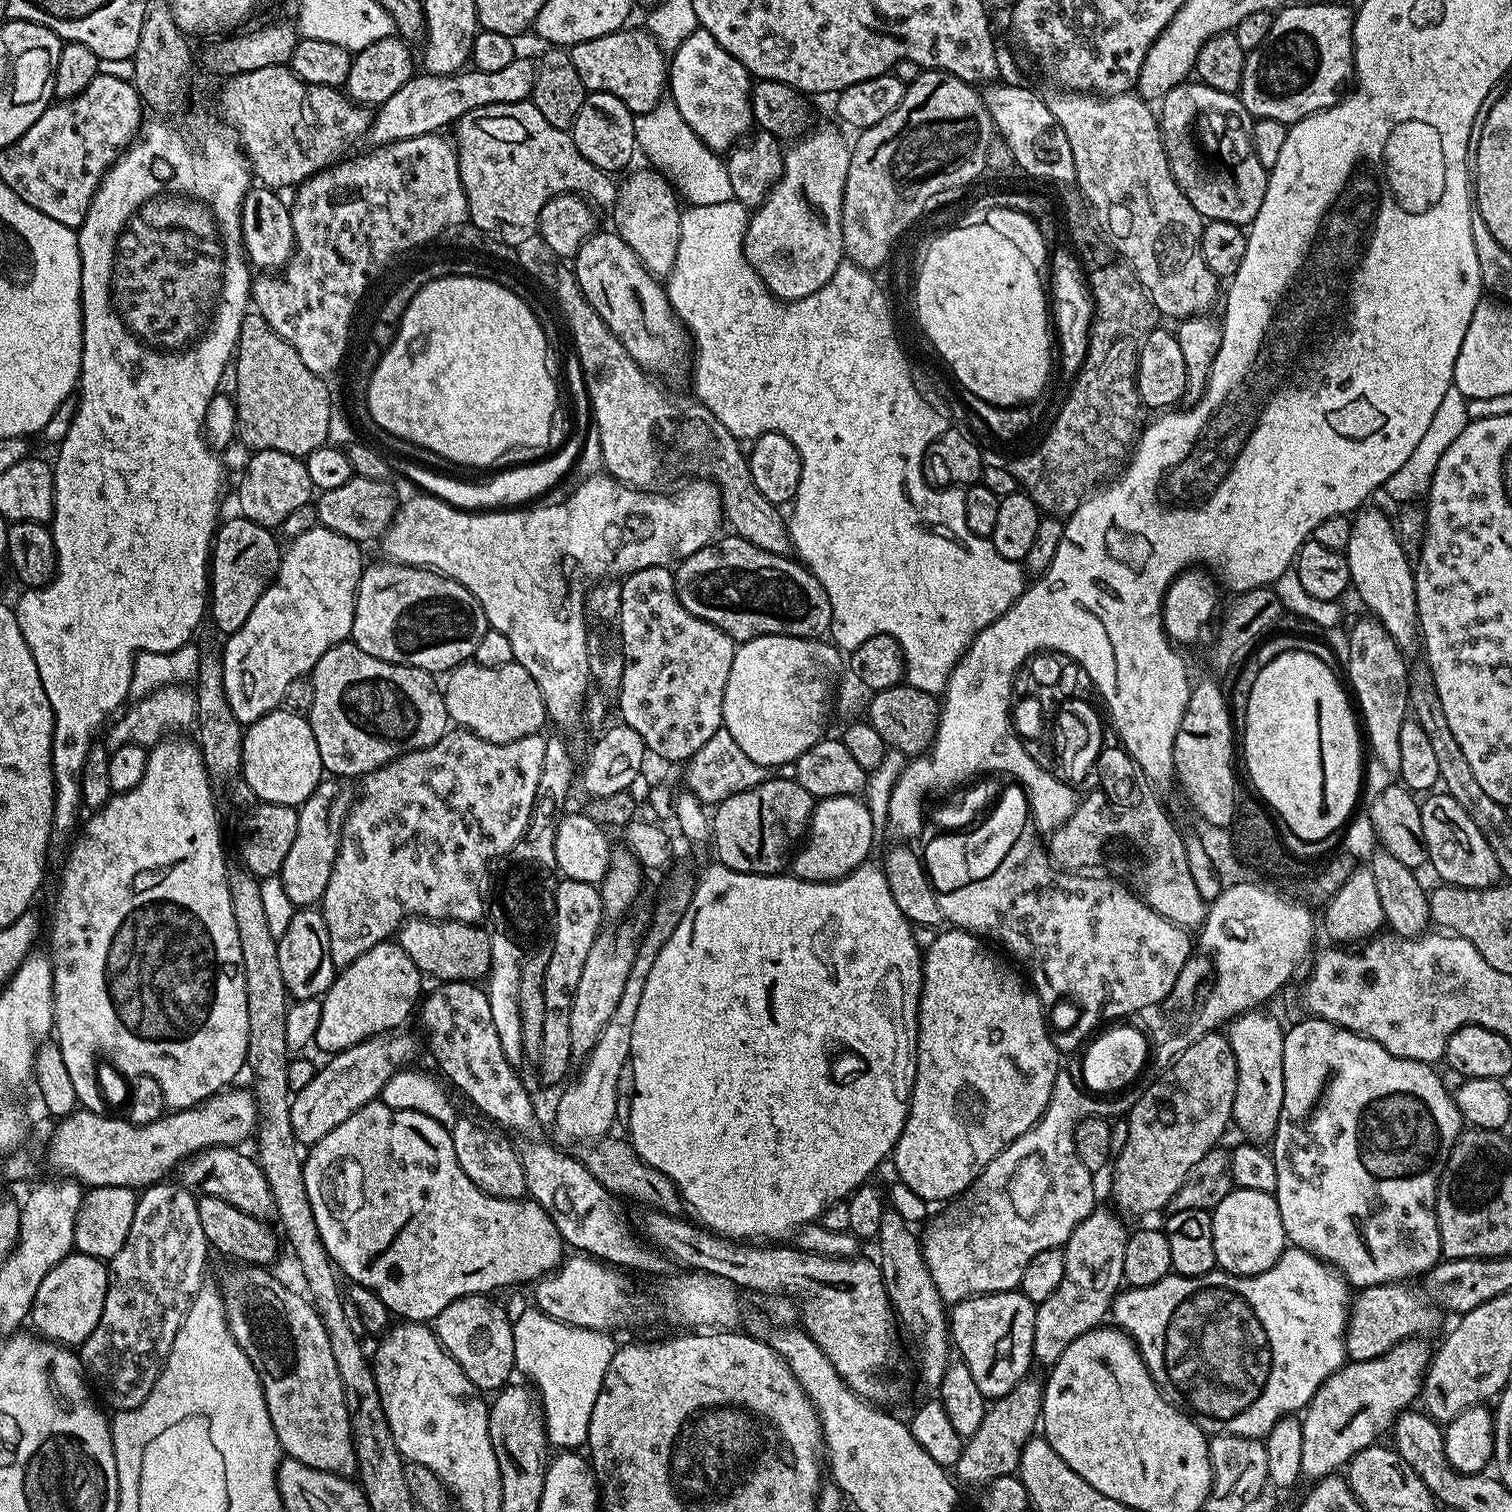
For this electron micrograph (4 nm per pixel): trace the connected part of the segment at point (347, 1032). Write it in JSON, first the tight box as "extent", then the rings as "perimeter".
{"extent":[315,942,422,1054],"perimeter":[[[385,942],[370,946],[366,954],[358,954],[350,966],[337,971],[336,979],[320,1000],[321,1022],[315,1036],[315,1047],[327,1054],[335,1054],[353,1048],[363,1040],[371,1040],[373,1036],[399,1029],[396,1027],[407,1022],[408,1015],[411,1012],[413,1015],[421,999],[420,980],[422,974],[418,966],[410,962],[406,950],[402,950],[399,944]]]}

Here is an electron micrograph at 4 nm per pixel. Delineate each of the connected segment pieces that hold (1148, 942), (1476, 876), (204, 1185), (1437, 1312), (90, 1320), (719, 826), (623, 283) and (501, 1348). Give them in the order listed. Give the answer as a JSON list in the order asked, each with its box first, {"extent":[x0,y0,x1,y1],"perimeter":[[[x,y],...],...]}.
[{"extent":[936,834,1194,1016],"perimeter":[[[1025,834],[1006,854],[1006,858],[1001,865],[988,877],[969,882],[966,886],[961,886],[958,890],[952,890],[949,893],[936,892],[936,898],[938,906],[941,907],[943,919],[951,927],[963,928],[965,932],[971,932],[972,935],[987,938],[989,941],[997,940],[1009,952],[1007,955],[1017,965],[1024,964],[1025,969],[1023,968],[1023,971],[1030,977],[1031,987],[1045,1005],[1051,1006],[1055,1000],[1060,1000],[1063,996],[1073,996],[1080,1003],[1080,1008],[1086,1015],[1096,1016],[1103,1010],[1104,1000],[1121,1000],[1128,1008],[1144,1008],[1147,1004],[1154,1003],[1155,1000],[1156,1003],[1162,1002],[1171,993],[1175,980],[1182,971],[1182,966],[1186,964],[1188,957],[1194,952],[1192,940],[1188,937],[1191,935],[1181,928],[1179,924],[1170,922],[1165,916],[1160,916],[1153,908],[1146,906],[1143,900],[1119,879],[1113,878],[1108,874],[1099,874],[1100,876],[1088,875],[1092,874],[1073,874],[1071,871],[1061,870],[1046,851],[1045,845],[1043,848],[1031,834]]]},{"extent":[1419,790,1501,888],"perimeter":[[[1440,790],[1425,795],[1419,806],[1424,845],[1428,847],[1428,864],[1441,876],[1439,879],[1443,883],[1459,888],[1490,888],[1501,883],[1500,863],[1494,850],[1490,850],[1490,842],[1486,842],[1482,830],[1474,826],[1474,818],[1458,806],[1453,796]]]},{"extent":[178,1146,276,1222],"perimeter":[[[233,1146],[231,1148],[207,1148],[196,1152],[180,1165],[178,1183],[187,1192],[222,1198],[222,1202],[230,1202],[230,1206],[238,1206],[242,1214],[250,1214],[265,1222],[271,1221],[276,1211],[276,1203],[270,1194],[266,1174],[251,1155],[248,1157],[246,1153],[240,1151],[244,1150]]]},{"extent":[1344,1283,1441,1361],"perimeter":[[[1407,1283],[1375,1284],[1361,1288],[1351,1297],[1348,1328],[1344,1332],[1344,1350],[1349,1361],[1369,1360],[1386,1354],[1403,1340],[1424,1338],[1440,1324],[1441,1309],[1429,1302]]]},{"extent":[30,1251,108,1346],"perimeter":[[[78,1251],[66,1257],[46,1278],[42,1278],[42,1286],[38,1286],[38,1294],[34,1294],[34,1306],[30,1317],[35,1335],[51,1340],[53,1344],[79,1346],[94,1334],[94,1326],[98,1326],[98,1318],[102,1318],[102,1306],[106,1302],[108,1289],[108,1264],[103,1260],[87,1256]]]},{"extent":[710,778,813,876],"perimeter":[[[768,778],[750,790],[726,798],[715,805],[710,816],[710,844],[716,847],[715,859],[730,870],[743,873],[759,876],[783,873],[789,867],[794,845],[807,833],[813,807],[813,796],[794,778]]]},{"extent":[574,230,689,381],"perimeter":[[[600,230],[589,236],[588,241],[576,251],[574,271],[578,286],[590,306],[594,306],[602,322],[606,322],[618,342],[626,346],[626,354],[630,354],[638,366],[665,381],[689,375],[688,329],[668,301],[665,285],[644,269],[638,254],[634,254],[634,250],[630,250],[630,246],[626,246],[626,242],[622,242],[615,231]]]},{"extent":[434,1294,516,1394],"perimeter":[[[488,1294],[463,1296],[450,1302],[450,1306],[446,1306],[446,1310],[442,1310],[442,1314],[438,1314],[434,1321],[436,1337],[452,1355],[454,1362],[462,1366],[462,1374],[474,1382],[477,1390],[488,1394],[505,1387],[513,1379],[516,1367],[513,1321],[492,1299]]]}]

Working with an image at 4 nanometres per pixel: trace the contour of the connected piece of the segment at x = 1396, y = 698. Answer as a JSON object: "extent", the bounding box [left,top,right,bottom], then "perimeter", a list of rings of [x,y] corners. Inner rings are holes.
{"extent":[1347,618,1410,774],"perimeter":[[[1375,618],[1367,619],[1358,621],[1348,638],[1347,683],[1350,685],[1358,716],[1366,733],[1367,747],[1368,744],[1372,747],[1377,762],[1386,771],[1396,774],[1402,766],[1402,758],[1398,755],[1398,730],[1402,730],[1404,721],[1410,716],[1408,707],[1410,664],[1409,661],[1404,661],[1405,649],[1399,648],[1394,638],[1386,634],[1382,622],[1378,622]]]}

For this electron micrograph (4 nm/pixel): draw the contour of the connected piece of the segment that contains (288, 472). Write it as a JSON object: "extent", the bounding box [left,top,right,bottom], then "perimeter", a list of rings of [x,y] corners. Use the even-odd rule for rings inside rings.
{"extent":[239,450,313,529],"perimeter":[[[282,450],[252,452],[249,457],[248,469],[240,480],[239,515],[250,522],[258,522],[263,528],[279,529],[298,506],[306,506],[313,499],[310,474],[301,457],[282,454]]]}

